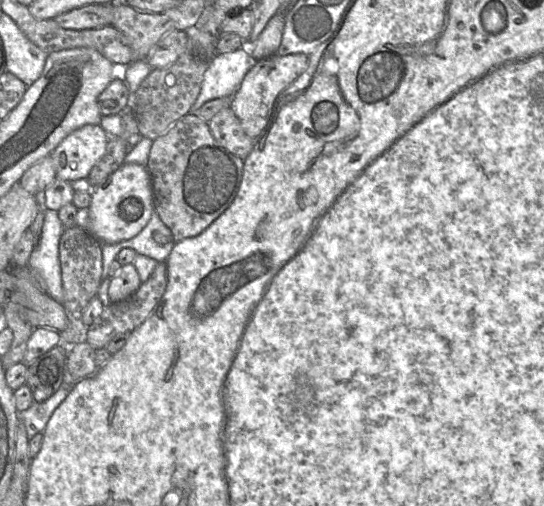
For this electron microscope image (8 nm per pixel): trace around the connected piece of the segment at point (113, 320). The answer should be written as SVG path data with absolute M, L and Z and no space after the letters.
M166 261L158 262L157 266L149 278L141 283L138 290L128 298L110 303L103 307L103 311L94 323L88 327L86 342L94 349L105 348L109 341L120 333L132 332L138 328L151 314L160 302L167 286L167 266Z

